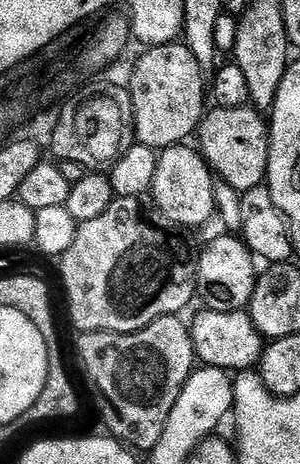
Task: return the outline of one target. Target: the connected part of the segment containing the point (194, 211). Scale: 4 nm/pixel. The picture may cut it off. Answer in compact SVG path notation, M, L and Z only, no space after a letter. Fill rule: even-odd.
M180 145L166 147L158 152L157 173L153 177L153 185L149 192L150 198L155 198L159 211L168 219L168 224L179 227L203 227L215 215L216 176L206 159L194 146Z

